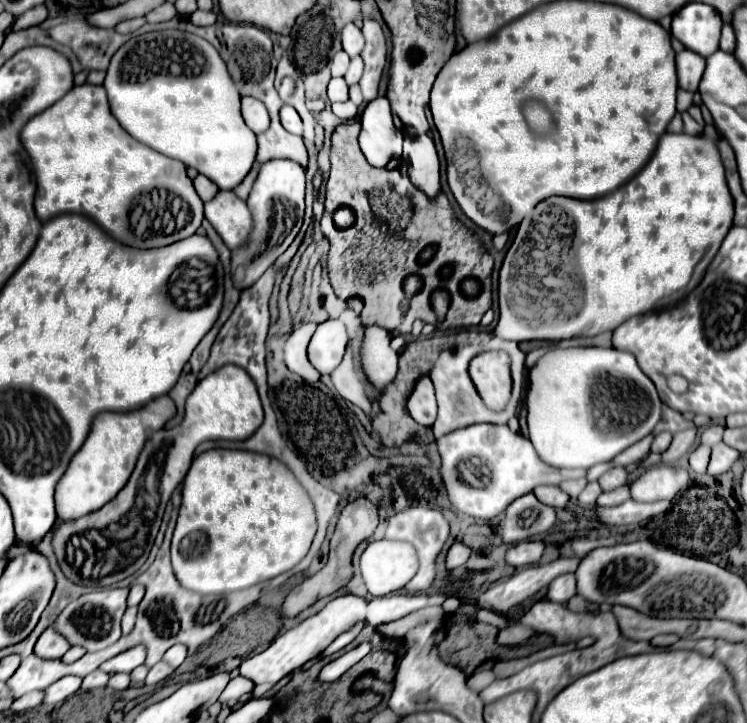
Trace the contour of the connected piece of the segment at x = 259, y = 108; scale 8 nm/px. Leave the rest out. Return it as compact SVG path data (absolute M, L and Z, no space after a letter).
M242 98L242 116L244 116L248 128L252 128L252 132L256 132L256 134L262 134L270 126L268 110L256 98Z

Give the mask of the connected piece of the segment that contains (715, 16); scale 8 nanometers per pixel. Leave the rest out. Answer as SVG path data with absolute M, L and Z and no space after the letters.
M688 2L672 16L672 36L688 50L708 58L718 50L722 30L720 14L704 2Z

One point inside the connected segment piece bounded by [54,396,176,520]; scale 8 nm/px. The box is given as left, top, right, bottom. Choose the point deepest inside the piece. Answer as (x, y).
(98, 471)

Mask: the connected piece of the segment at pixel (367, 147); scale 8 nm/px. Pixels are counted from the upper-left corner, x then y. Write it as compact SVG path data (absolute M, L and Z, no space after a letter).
M372 100L362 112L360 148L366 160L376 168L384 168L392 158L400 158L402 140L402 132L396 130L392 122L392 110L388 100Z

